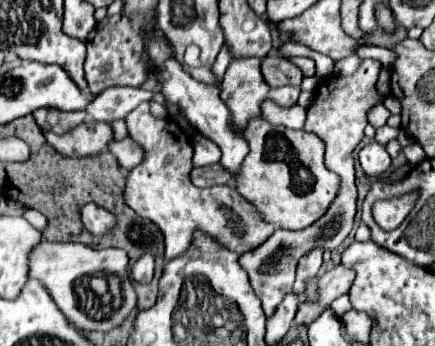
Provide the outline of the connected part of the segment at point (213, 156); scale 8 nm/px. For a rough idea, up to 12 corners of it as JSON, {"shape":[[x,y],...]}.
{"shape":[[204,136],[194,140],[194,166],[216,164],[218,146]]}

